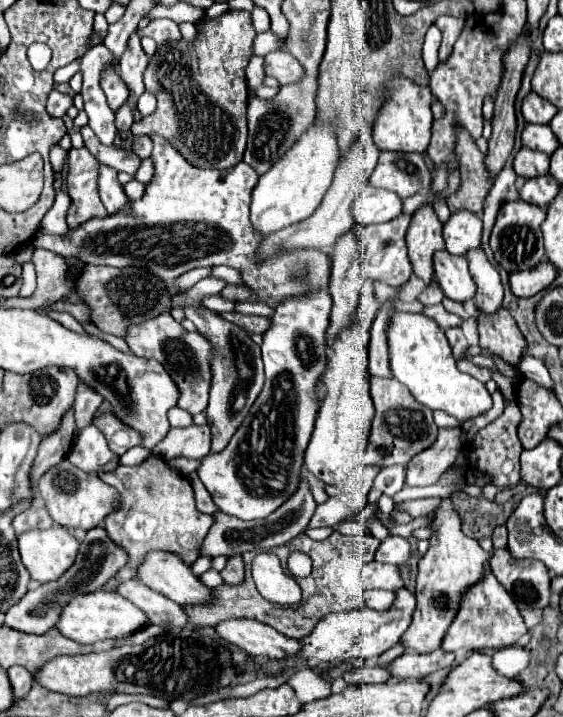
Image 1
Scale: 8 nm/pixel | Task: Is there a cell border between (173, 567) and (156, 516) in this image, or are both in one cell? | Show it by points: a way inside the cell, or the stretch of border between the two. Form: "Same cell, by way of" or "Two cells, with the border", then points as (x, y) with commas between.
Two cells, with the border (133, 574), (137, 573), (137, 565), (140, 564), (143, 557), (150, 550), (165, 550), (166, 552), (177, 554), (187, 565), (190, 565)

